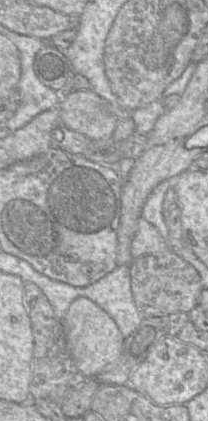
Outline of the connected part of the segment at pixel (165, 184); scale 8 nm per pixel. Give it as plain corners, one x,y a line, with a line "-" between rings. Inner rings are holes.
180,175
170,177
160,182
147,197
141,212
141,217
152,224
167,242
169,247
169,230
162,213
162,205
169,188
174,188

